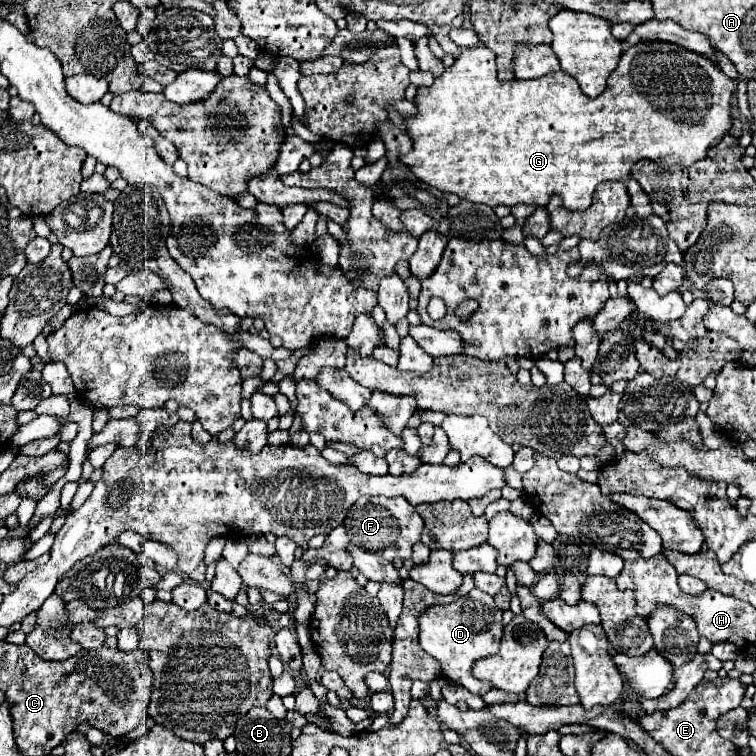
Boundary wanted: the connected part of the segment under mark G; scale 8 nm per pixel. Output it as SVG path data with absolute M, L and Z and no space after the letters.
M646 41L646 43L638 43L628 47L622 57L618 67L614 69L614 73L608 77L608 87L604 93L600 93L598 97L588 97L581 91L578 82L564 73L550 73L546 77L538 77L538 79L530 79L530 81L500 81L498 73L496 73L496 55L494 51L490 51L484 45L472 47L472 49L462 49L460 57L454 61L452 67L448 67L440 77L434 79L434 83L430 87L420 87L416 93L416 107L418 113L414 117L404 117L406 119L406 127L408 127L408 135L414 141L414 147L410 153L402 155L400 161L406 163L410 167L410 171L424 183L446 191L446 193L454 193L458 197L466 197L474 203L484 203L488 207L496 207L496 205L518 205L518 203L532 203L532 205L540 205L544 207L546 201L550 201L552 195L560 195L562 203L566 209L570 211L580 211L584 207L590 207L592 203L592 195L598 187L598 183L606 183L606 181L626 181L630 177L630 171L634 167L634 163L638 163L640 159L652 159L656 163L660 163L662 167L670 167L670 165L682 165L682 167L690 167L696 161L704 159L708 155L708 151L720 143L722 135L726 135L732 127L732 95L736 89L736 81L726 77L722 73L722 69L712 63L708 57L678 47L676 43L666 43L666 41Z

